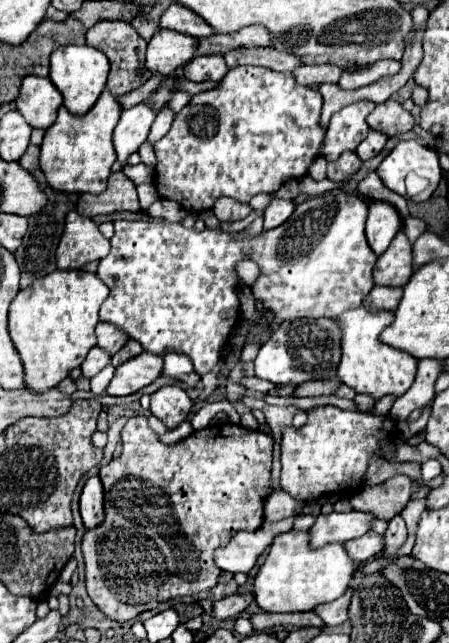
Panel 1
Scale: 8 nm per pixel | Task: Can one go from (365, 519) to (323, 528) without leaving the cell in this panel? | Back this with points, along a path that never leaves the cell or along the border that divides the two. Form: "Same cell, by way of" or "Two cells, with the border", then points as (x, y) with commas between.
Same cell, by way of (344, 521)

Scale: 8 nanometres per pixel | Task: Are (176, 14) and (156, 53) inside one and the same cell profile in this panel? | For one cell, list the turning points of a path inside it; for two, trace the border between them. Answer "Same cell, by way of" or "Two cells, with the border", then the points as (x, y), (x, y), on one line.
Two cells, with the border (159, 29), (174, 30), (175, 32), (181, 32), (181, 34), (188, 34), (189, 36), (194, 36), (195, 38), (199, 39)

